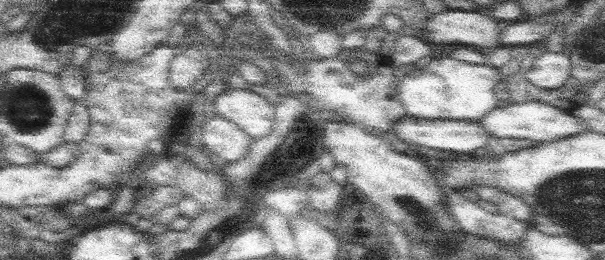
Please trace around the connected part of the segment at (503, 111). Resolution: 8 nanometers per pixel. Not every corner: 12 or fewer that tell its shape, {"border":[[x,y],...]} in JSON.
{"border":[[509,104],[479,124],[497,138],[553,142],[587,131],[573,111]]}

